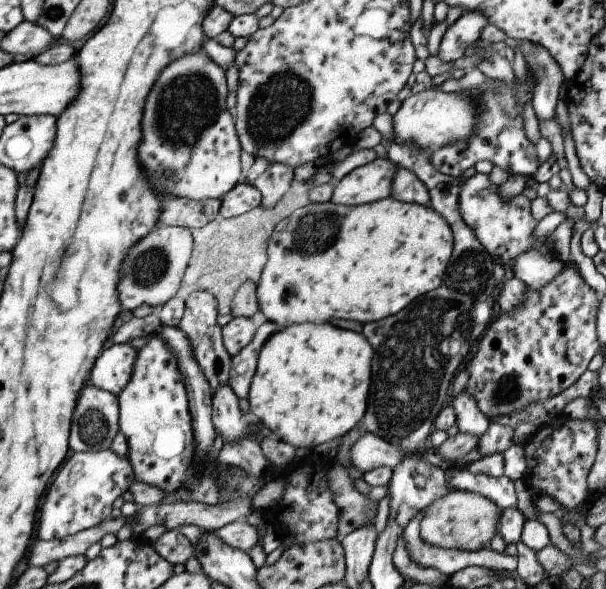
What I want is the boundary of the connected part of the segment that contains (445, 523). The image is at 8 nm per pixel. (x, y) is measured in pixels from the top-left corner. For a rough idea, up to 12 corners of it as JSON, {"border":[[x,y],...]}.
{"border":[[474,492],[422,508],[419,538],[444,549],[488,547],[500,513]]}

